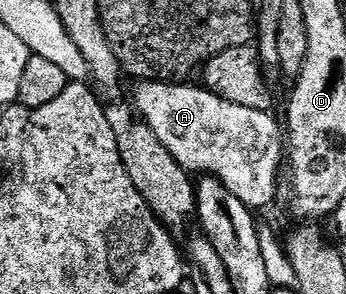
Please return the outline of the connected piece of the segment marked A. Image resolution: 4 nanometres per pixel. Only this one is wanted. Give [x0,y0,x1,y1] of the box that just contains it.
[134,80,286,210]

